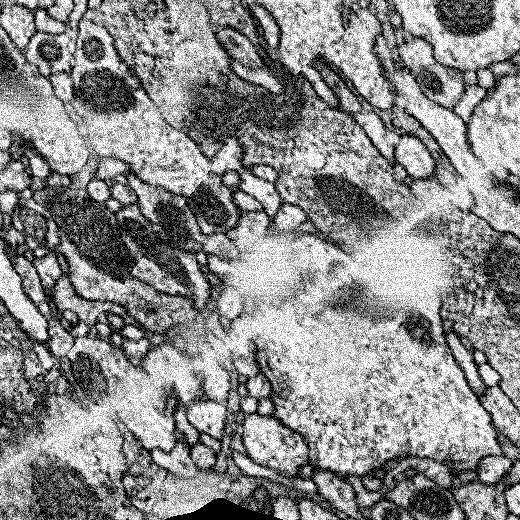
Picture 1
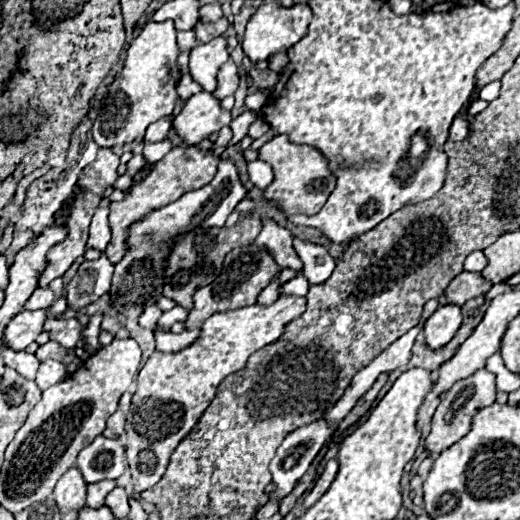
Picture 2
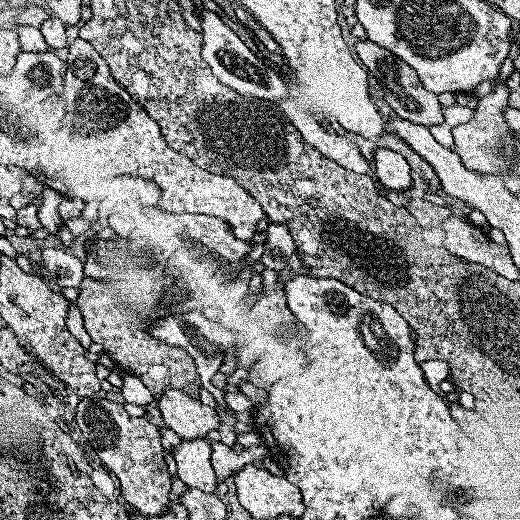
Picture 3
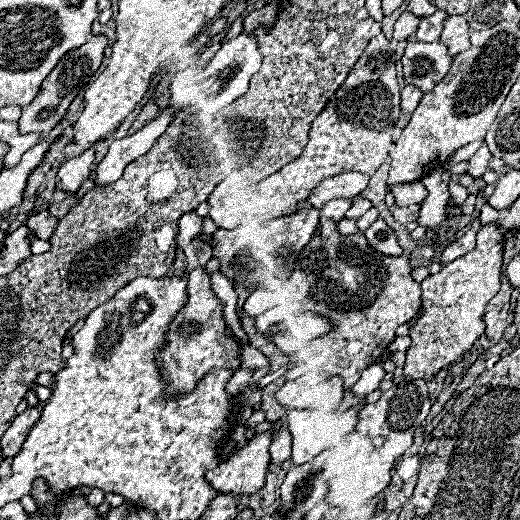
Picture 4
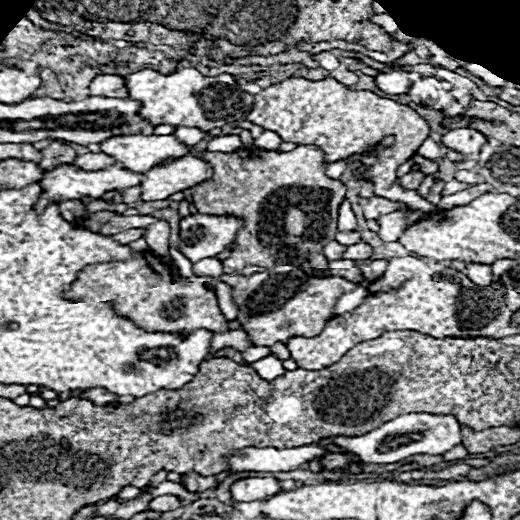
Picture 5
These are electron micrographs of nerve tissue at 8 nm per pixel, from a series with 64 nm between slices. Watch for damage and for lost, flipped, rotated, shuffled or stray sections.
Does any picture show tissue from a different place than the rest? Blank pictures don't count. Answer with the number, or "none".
none

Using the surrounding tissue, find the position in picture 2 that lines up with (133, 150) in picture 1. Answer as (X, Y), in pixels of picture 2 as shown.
(186, 358)

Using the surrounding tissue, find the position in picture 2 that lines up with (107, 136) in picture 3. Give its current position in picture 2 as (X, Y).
(162, 395)

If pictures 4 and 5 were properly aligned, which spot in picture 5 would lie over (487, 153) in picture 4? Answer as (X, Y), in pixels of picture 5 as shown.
(475, 177)

